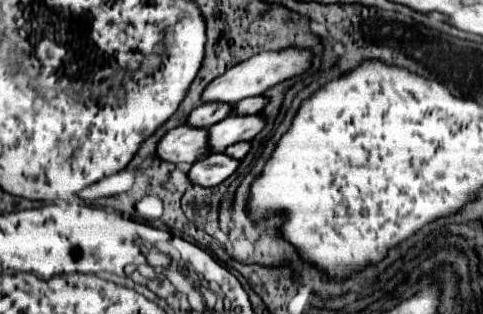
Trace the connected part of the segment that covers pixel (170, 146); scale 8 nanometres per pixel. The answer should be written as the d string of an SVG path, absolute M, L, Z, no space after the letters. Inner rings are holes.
M178 126L166 132L156 144L156 156L172 164L192 164L196 158L206 156L208 130L196 130L190 126Z

